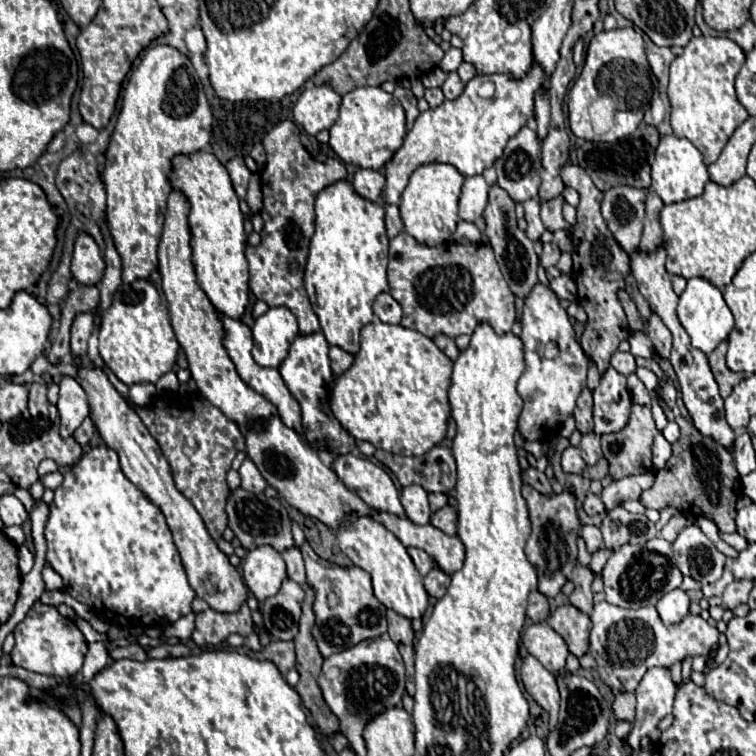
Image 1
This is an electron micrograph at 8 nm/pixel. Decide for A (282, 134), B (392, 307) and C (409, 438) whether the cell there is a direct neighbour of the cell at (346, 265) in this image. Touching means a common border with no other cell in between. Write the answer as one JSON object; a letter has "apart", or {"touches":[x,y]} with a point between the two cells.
{"A":{"touches":[308,253]},"B":{"touches":[374,300]},"C":{"touches":[360,336]}}

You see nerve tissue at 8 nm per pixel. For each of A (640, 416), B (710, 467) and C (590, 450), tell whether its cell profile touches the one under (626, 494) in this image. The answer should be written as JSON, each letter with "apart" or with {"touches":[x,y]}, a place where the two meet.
{"A":{"touches":[631,475]},"B":{"touches":[648,488]},"C":"apart"}

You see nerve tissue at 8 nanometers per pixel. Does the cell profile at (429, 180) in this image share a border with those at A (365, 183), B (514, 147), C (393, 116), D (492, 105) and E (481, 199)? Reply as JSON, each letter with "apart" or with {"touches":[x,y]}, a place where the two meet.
{"A":"apart","B":"apart","C":"apart","D":{"touches":[426,164]},"E":{"touches":[458,199]}}

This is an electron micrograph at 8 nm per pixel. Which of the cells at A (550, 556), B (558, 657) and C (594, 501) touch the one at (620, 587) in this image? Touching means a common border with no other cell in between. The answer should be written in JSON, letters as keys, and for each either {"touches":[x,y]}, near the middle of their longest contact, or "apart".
{"A":"apart","B":"apart","C":"apart"}

